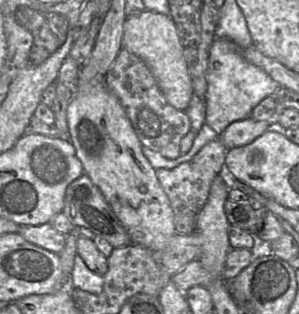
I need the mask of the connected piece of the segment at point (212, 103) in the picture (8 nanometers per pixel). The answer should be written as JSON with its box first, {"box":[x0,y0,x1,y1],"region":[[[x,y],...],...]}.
{"box":[142,37,281,170],"region":[[[216,37],[211,45],[206,72],[205,123],[196,134],[190,150],[175,159],[168,159],[142,145],[144,156],[155,170],[172,169],[181,163],[191,161],[193,156],[205,144],[218,138],[219,134],[221,134],[228,125],[234,121],[248,118],[254,107],[264,98],[281,88],[280,84],[273,80],[265,71],[246,61],[237,52],[237,46],[238,45],[228,38],[221,37]]]}

